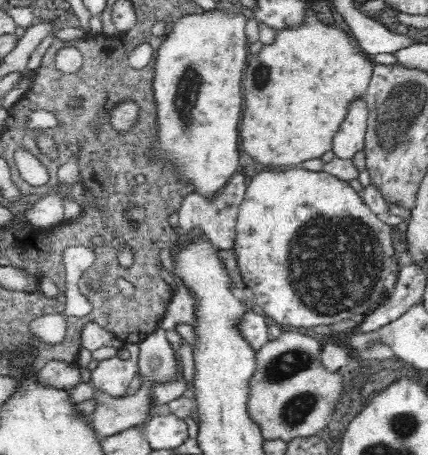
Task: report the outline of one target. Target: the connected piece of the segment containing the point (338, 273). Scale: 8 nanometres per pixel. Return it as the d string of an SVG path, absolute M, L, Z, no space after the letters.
M299 168L285 170L285 172L262 171L247 180L244 199L239 206L236 239L232 250L236 256L244 286L251 290L251 294L254 296L253 301L265 312L265 316L281 326L309 328L312 333L313 328L333 326L333 324L341 324L347 320L354 320L361 324L372 311L381 306L384 300L385 284L387 284L389 276L395 274L395 268L397 268L395 250L391 242L393 242L392 228L377 218L377 215L363 202L363 198L351 187L351 184L324 170L315 172L307 168Z

